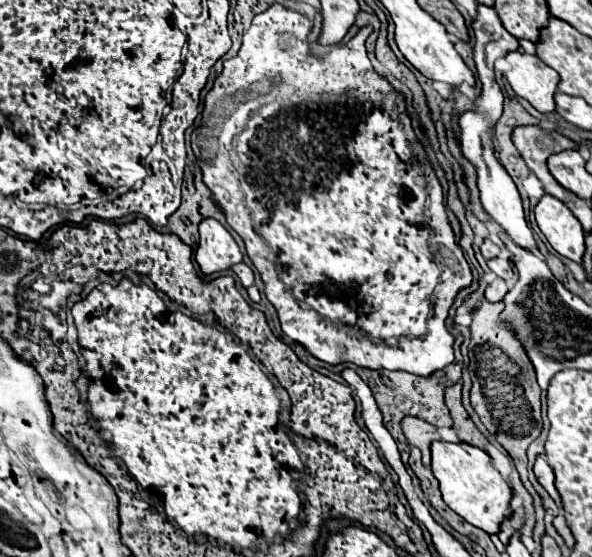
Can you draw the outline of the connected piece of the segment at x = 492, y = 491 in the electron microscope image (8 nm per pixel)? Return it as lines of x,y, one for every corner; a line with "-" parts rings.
436,441
432,443
432,473
440,481
444,503
454,513
458,513
464,521
490,535
500,533
500,525
512,515
510,509
512,489
508,487
508,483
502,479
498,469
492,465
490,457
482,449
472,447
468,443

